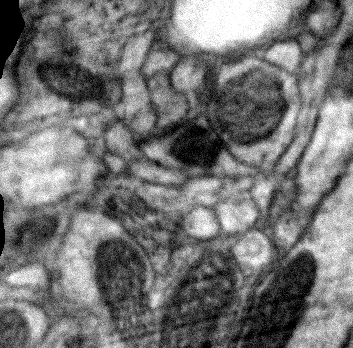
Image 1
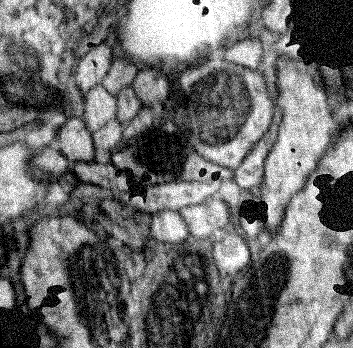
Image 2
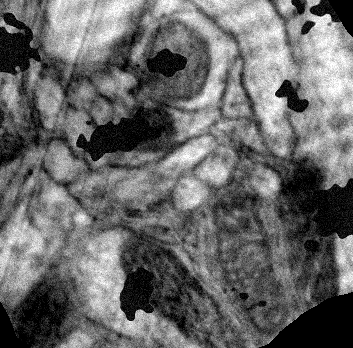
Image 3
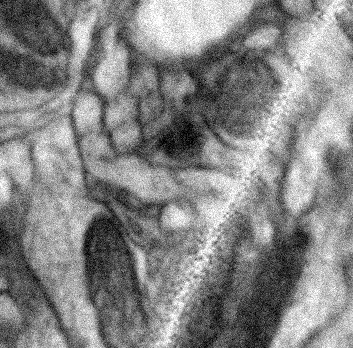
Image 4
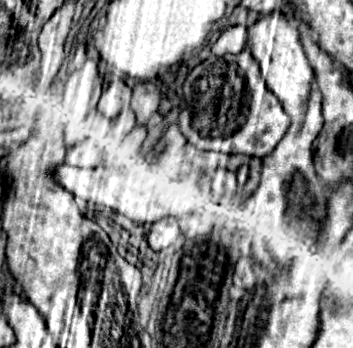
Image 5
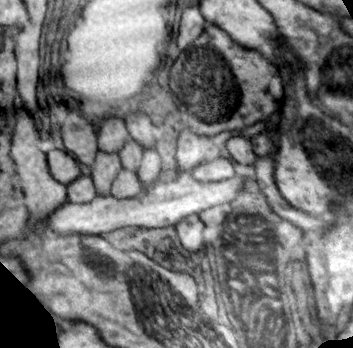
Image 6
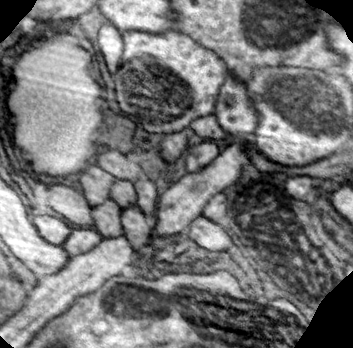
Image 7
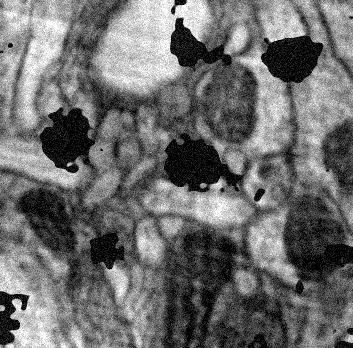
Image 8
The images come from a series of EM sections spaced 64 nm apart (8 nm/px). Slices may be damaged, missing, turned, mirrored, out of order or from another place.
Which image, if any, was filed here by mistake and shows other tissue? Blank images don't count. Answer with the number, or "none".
none

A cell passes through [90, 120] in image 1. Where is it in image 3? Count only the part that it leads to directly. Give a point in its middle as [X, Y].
[32, 185]

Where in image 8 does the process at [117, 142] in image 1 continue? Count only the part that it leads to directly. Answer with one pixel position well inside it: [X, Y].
[51, 106]

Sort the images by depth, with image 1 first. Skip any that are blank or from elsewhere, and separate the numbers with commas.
1, 2, 3, 4, 5, 6, 7, 8

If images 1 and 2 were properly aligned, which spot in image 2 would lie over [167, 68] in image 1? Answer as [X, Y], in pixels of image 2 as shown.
[130, 75]

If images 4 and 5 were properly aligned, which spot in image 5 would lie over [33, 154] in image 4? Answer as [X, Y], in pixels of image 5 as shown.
[22, 175]

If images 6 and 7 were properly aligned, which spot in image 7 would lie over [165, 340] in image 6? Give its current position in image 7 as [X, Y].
[231, 338]

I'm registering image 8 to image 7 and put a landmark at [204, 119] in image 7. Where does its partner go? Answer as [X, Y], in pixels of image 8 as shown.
[237, 162]

